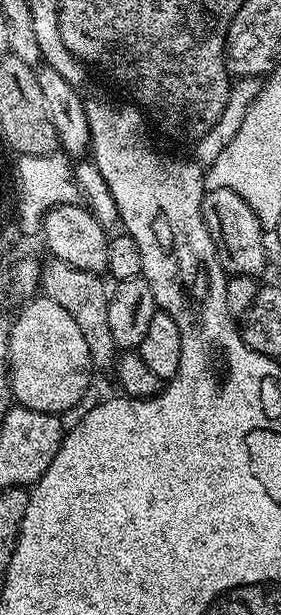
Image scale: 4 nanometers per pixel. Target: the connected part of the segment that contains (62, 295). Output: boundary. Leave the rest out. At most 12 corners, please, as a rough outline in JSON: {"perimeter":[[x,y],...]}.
{"perimeter":[[55,259],[40,291],[65,308],[97,370],[118,350],[110,332],[108,287],[95,273]]}

